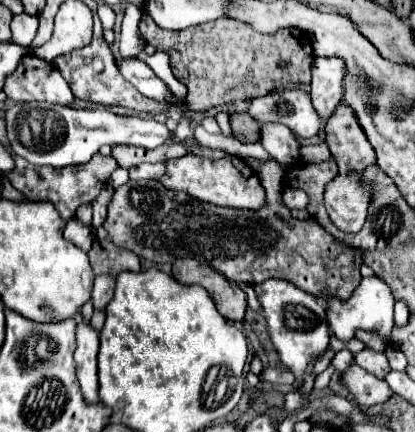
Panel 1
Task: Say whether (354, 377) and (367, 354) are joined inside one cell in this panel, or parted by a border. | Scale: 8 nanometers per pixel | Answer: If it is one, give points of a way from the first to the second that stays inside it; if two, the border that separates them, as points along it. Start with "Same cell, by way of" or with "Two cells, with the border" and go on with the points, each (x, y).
Two cells, with the border (356, 363), (362, 369), (365, 369), (367, 370), (367, 372), (373, 374), (374, 377), (384, 379)

